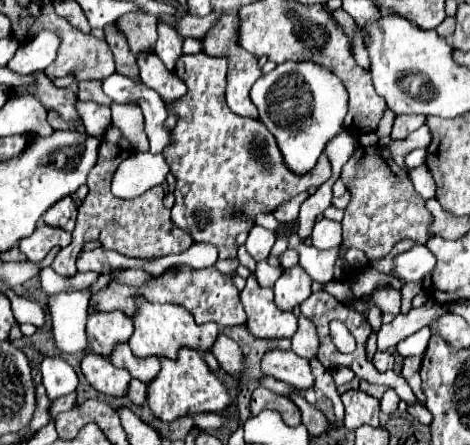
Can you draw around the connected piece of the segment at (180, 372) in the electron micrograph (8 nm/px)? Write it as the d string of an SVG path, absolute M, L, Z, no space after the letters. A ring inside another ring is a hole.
M180 349L180 357L176 361L160 361L162 371L152 385L148 385L148 407L162 421L176 421L178 417L190 413L222 413L226 411L234 399L222 381L210 371L204 357L192 349Z

